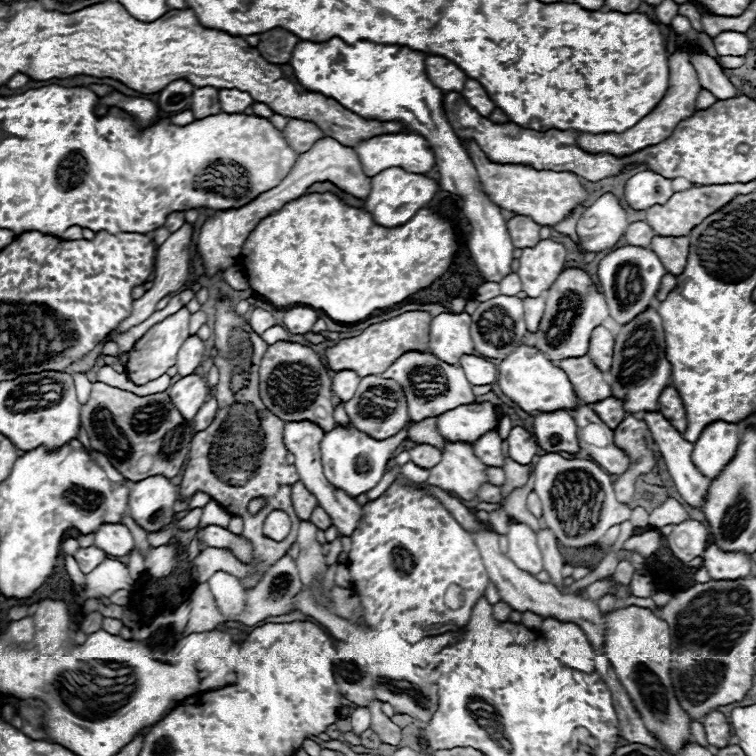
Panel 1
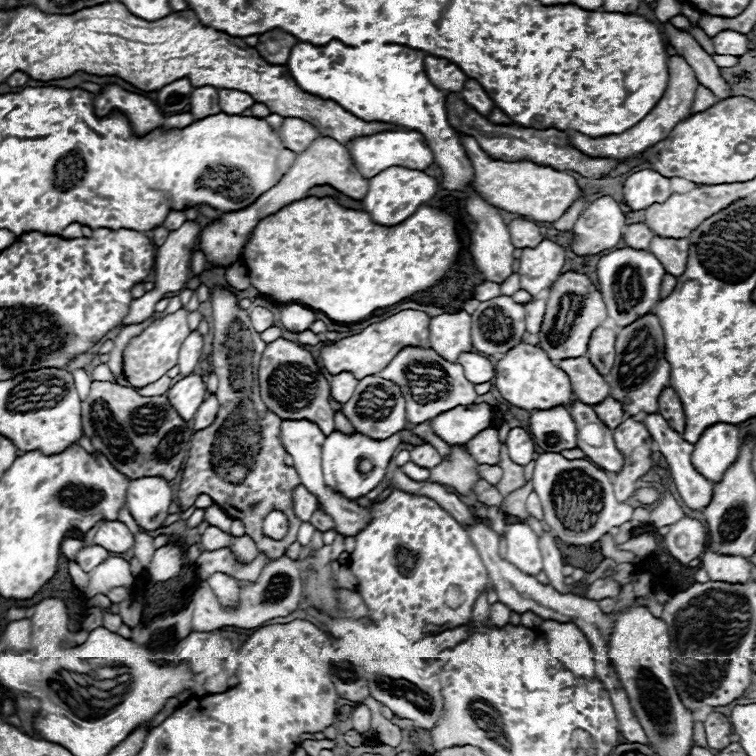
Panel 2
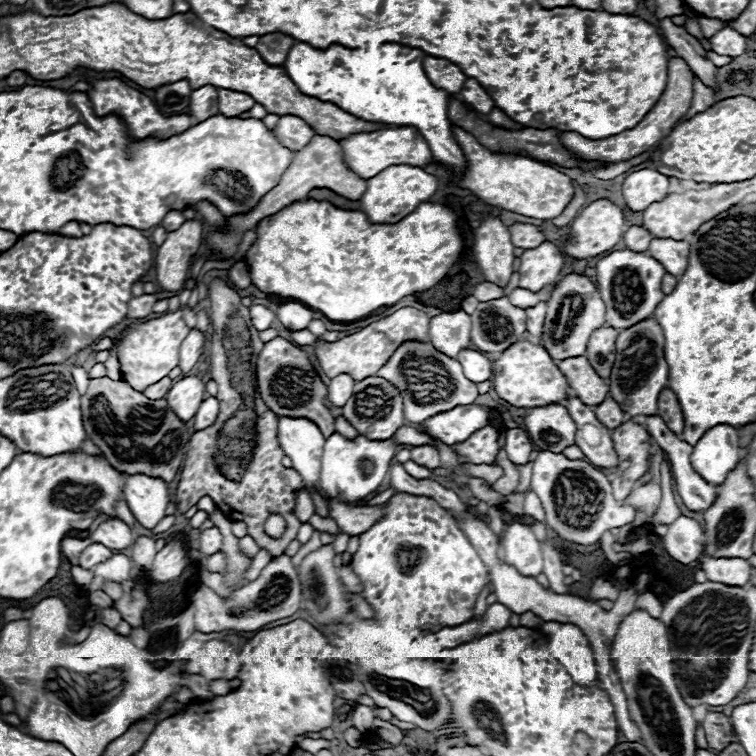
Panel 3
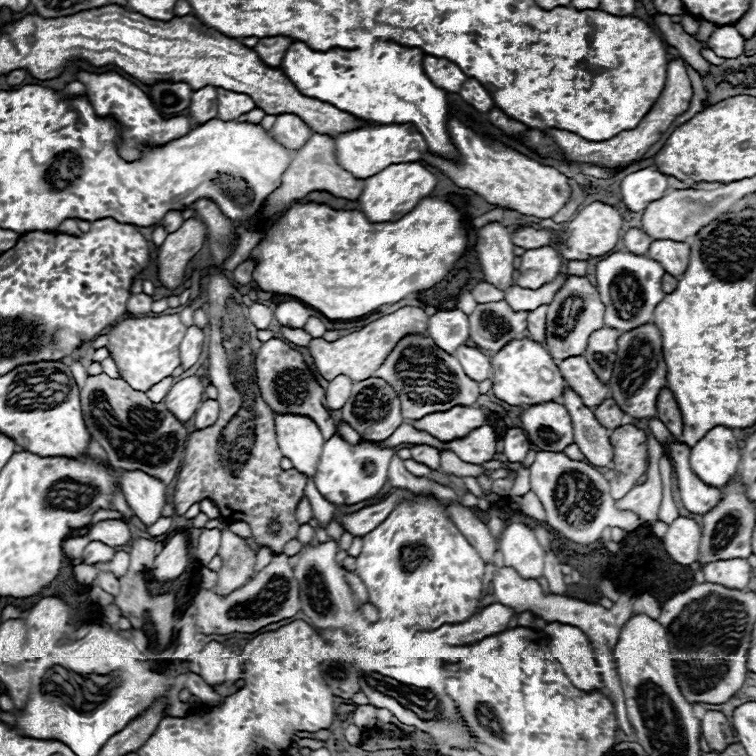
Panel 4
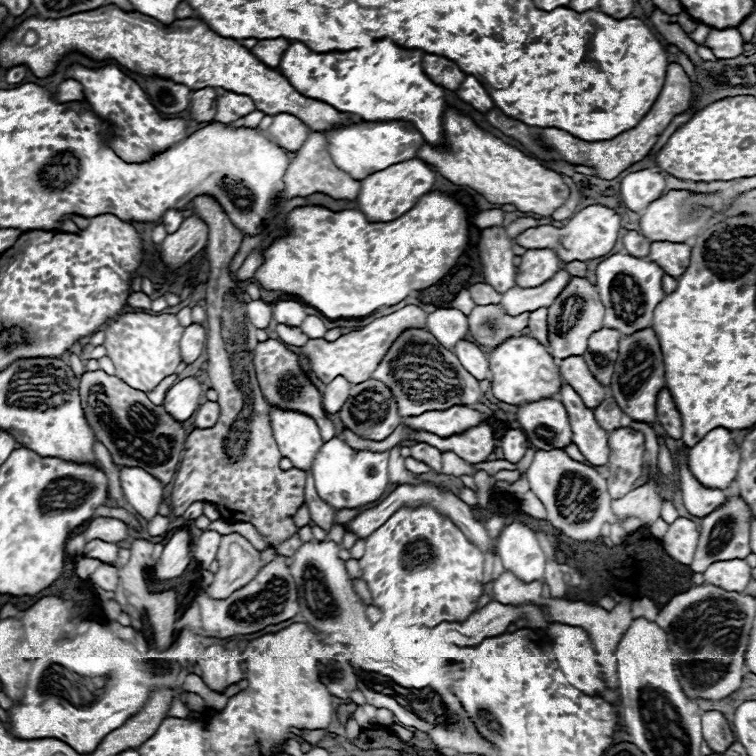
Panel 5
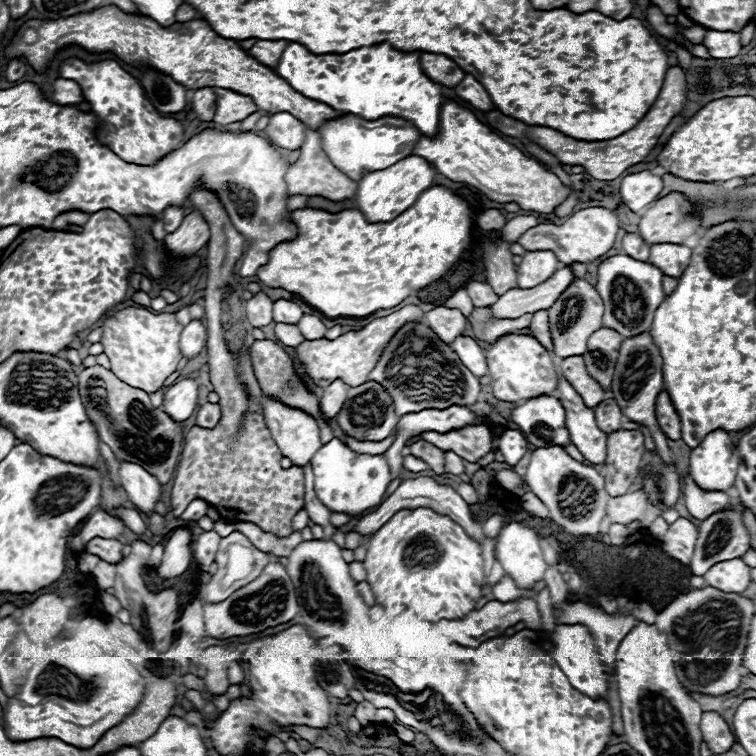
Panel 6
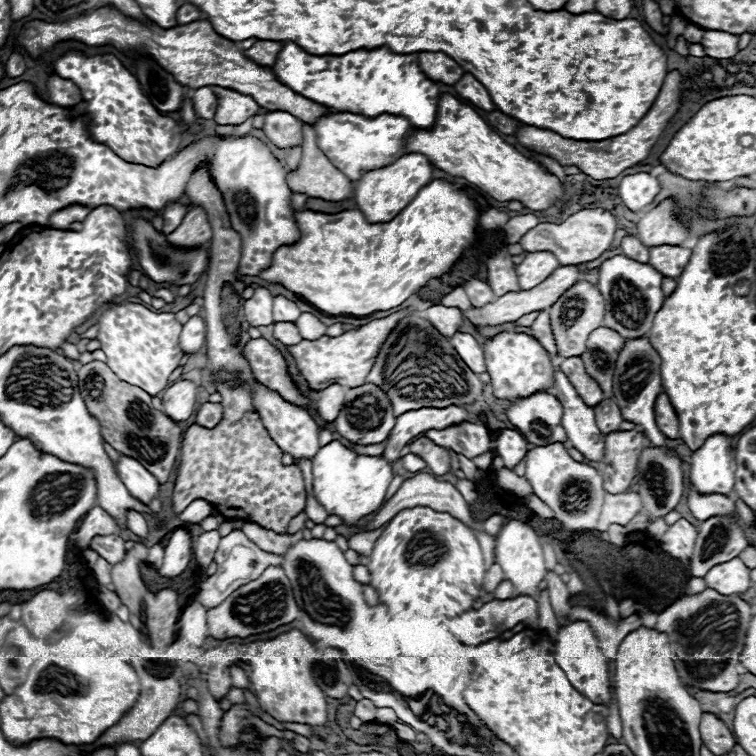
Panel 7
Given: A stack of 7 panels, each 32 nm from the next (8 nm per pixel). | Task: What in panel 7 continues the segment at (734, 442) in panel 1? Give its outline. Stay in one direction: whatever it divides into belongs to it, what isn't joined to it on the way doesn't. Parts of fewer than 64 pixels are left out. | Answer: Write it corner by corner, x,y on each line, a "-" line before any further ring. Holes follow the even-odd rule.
712,434
706,442
692,452
690,460
690,482
702,494
730,494
734,488
736,472
736,450
730,438
724,434

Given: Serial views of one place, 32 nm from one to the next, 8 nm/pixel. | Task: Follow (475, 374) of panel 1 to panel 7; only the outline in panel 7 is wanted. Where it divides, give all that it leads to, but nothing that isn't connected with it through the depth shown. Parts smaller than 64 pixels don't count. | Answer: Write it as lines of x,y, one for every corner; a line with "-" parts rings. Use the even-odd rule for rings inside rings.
454,334
454,338
450,340
454,350
458,352
458,356
462,358
462,362
474,372
474,374
482,374
486,372
486,360
484,360
484,352
482,346
478,344
478,340
470,334

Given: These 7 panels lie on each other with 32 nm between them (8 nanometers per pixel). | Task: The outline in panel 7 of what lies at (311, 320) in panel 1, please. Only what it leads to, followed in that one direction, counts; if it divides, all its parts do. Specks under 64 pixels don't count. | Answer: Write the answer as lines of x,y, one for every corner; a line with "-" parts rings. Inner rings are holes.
276,296
274,298
274,322
296,322
300,318
300,308
296,306
296,302
284,298
284,296

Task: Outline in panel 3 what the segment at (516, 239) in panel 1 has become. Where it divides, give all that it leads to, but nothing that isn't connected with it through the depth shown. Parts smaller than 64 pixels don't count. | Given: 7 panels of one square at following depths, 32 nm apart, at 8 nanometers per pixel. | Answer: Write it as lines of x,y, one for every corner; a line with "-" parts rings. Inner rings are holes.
514,222
510,226
510,234
516,248
536,248
546,240
546,236
538,230
538,226
524,222

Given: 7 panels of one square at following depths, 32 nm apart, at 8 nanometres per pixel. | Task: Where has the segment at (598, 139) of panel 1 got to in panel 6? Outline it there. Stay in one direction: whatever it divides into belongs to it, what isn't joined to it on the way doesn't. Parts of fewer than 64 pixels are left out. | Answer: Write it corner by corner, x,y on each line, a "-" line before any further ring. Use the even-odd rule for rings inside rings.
670,66
666,72
666,80
664,86
656,98
656,102
652,104
652,108
648,110
648,114
638,122
638,126
634,126
632,130
620,134
618,138
610,138
606,142
582,142
576,138
570,138
558,130
552,128
532,128
532,140
536,144
540,144
544,150
552,152
562,164
572,164
572,166
584,166
594,178
598,180
614,180
618,178
626,168
630,168
632,164
642,162
650,150
656,146
658,136
664,132
664,128
670,124
670,120
680,114
686,106
688,100
688,84
686,84
686,74
680,66

